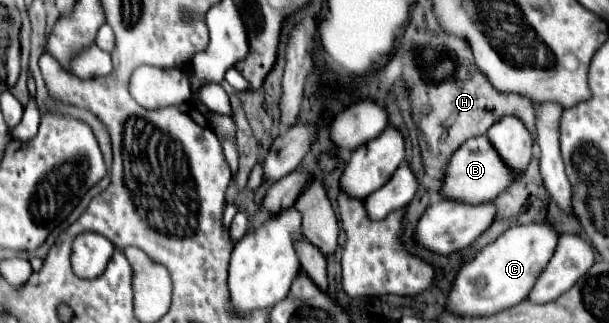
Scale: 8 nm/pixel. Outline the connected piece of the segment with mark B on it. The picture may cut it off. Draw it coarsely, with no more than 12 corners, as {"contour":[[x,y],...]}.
{"contour":[[488,138],[452,154],[438,194],[492,202],[516,176]]}

